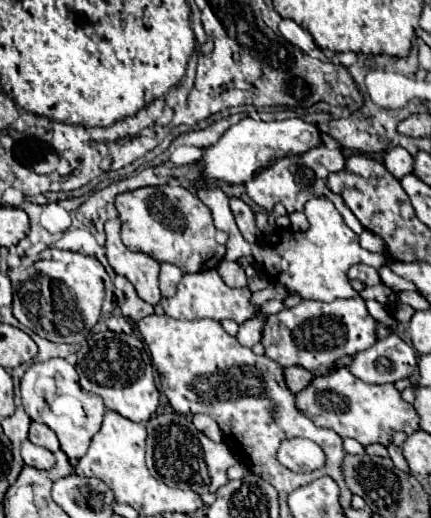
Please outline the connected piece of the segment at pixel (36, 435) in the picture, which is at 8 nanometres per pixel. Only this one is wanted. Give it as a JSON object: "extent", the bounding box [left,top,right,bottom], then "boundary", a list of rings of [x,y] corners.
{"extent":[28,422,60,452],"boundary":[[[32,422],[30,424],[30,438],[28,438],[32,444],[36,446],[42,446],[50,452],[58,452],[60,450],[60,442],[56,438],[56,434],[46,426],[46,424],[40,424],[40,422]]]}

